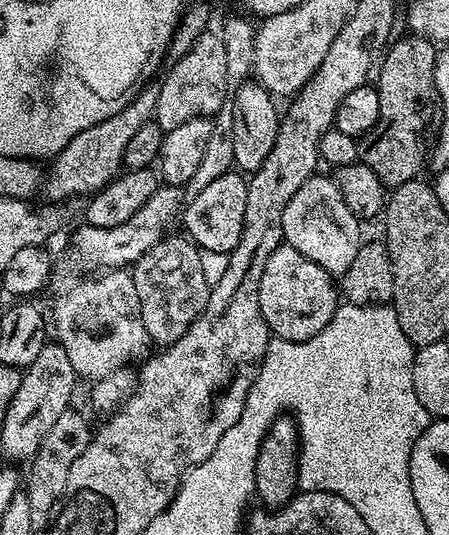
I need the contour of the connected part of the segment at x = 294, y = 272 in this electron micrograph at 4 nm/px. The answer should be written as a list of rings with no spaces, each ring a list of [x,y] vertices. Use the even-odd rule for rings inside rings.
[[[281,242],[274,254],[266,258],[266,267],[262,269],[262,282],[258,282],[258,306],[273,337],[309,340],[334,318],[338,307],[338,284],[333,273],[322,270],[318,262],[310,262],[306,254],[298,254],[294,246]]]

